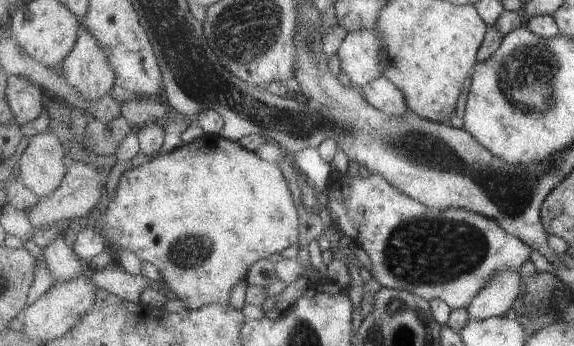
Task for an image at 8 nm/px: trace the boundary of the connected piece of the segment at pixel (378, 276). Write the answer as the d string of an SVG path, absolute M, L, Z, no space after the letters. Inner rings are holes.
M334 171L333 174L336 176L336 180L325 190L327 208L324 217L329 218L330 222L335 224L336 229L340 232L341 236L342 234L347 234L351 239L358 241L367 254L367 259L365 261L372 276L374 276L375 280L383 287L407 290L428 301L441 299L447 302L452 309L469 308L473 299L475 299L476 296L484 290L485 286L493 280L493 276L497 276L499 272L511 270L511 268L513 268L513 270L519 270L525 262L530 260L529 256L531 256L532 248L528 244L525 244L524 240L520 240L517 236L507 232L507 230L501 226L500 221L493 220L491 216L483 216L483 214L479 212L471 212L469 208L429 208L429 206L421 204L420 200L417 200L412 196L407 196L407 194L401 192L399 188L395 188L385 176L379 176L378 174L369 173L364 176L363 174L357 173L357 176L349 176L349 174L344 173L341 177L338 177Z

